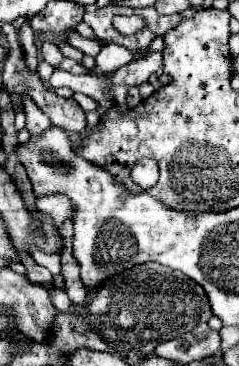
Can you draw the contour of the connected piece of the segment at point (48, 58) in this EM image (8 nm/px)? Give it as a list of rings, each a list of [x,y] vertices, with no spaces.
[[[44,41],[44,43],[40,45],[40,53],[42,53],[42,59],[44,59],[46,63],[50,63],[52,67],[56,67],[56,65],[64,59],[64,55],[58,51],[58,47],[56,47],[54,43],[50,43],[50,41]]]

